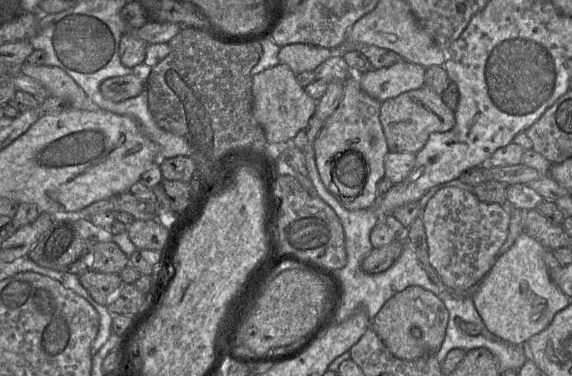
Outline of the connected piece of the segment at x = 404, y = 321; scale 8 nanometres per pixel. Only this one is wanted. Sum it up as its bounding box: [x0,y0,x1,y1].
[371,286,449,360]

